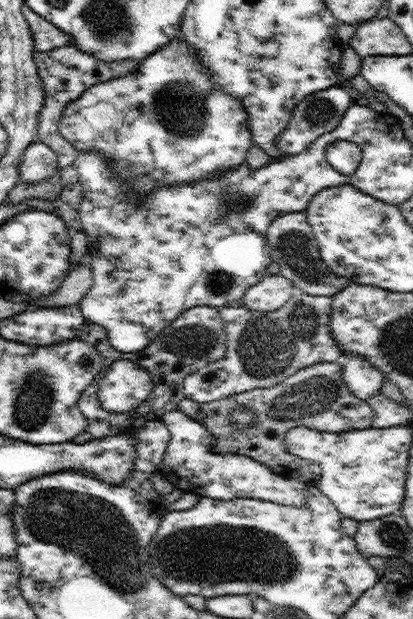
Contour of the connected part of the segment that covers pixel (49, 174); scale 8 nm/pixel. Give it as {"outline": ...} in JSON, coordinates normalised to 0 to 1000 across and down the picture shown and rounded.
{"outline":[[[94,226],[80,228],[46,263],[46,286],[58,296],[104,296],[140,281],[138,250]]]}

